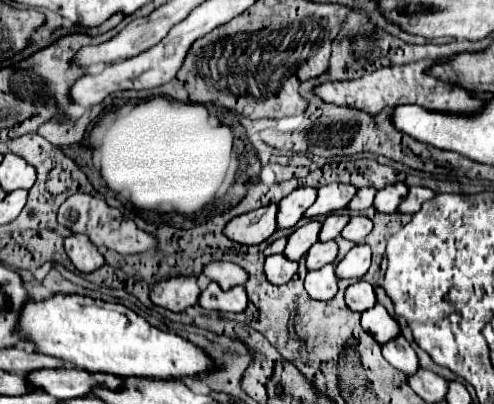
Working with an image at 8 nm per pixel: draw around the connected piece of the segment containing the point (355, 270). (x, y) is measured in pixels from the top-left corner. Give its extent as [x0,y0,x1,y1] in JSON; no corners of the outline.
[336,244,370,280]

